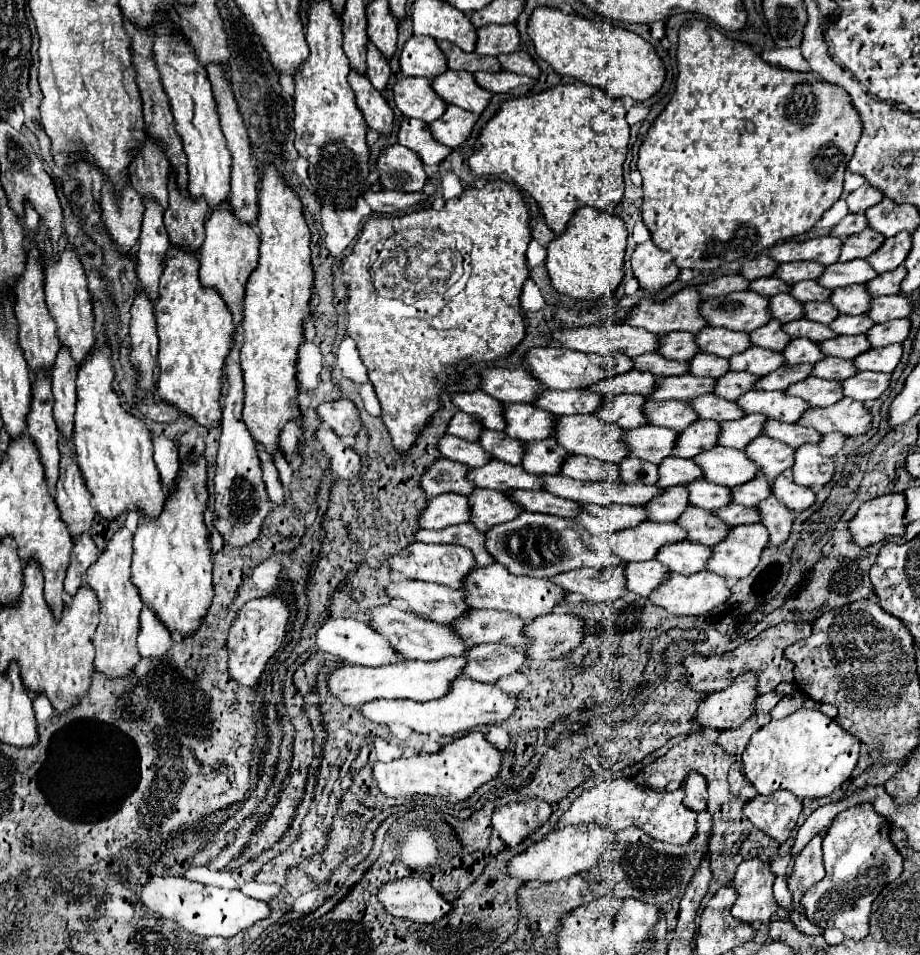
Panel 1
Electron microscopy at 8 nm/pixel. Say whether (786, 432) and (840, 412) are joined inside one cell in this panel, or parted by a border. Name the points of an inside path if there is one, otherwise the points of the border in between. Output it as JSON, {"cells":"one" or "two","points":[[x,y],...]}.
{"cells":"two","points":[[799,422],[801,425],[812,427],[813,429],[818,430],[818,432],[822,433],[822,435]]}

